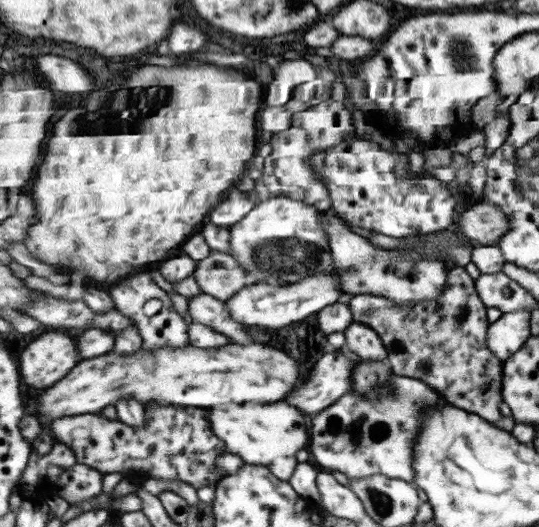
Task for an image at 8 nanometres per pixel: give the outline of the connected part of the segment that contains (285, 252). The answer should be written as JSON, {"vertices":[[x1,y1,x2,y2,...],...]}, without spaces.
{"vertices":[[287,196,261,201,241,222,229,229,231,254,239,259,243,269,247,269,251,282,275,284,280,280,283,284,293,284,306,276,331,269,334,263,323,211,305,201]]}

